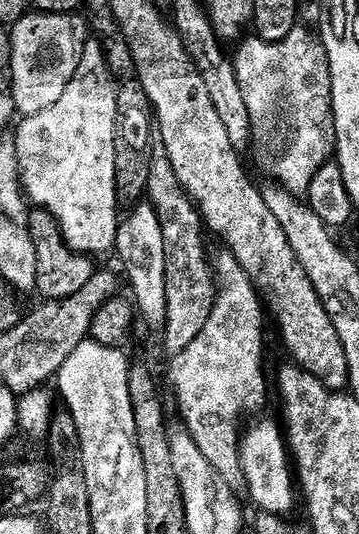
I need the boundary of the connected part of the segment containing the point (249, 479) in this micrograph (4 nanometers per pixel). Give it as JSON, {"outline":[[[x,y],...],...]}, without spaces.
{"outline":[[[258,422],[247,434],[245,431],[241,435],[238,451],[242,480],[244,490],[250,493],[251,500],[258,505],[257,509],[261,513],[290,516],[294,510],[294,494],[296,498],[292,459],[288,453],[283,431],[279,423],[274,422]]]}

